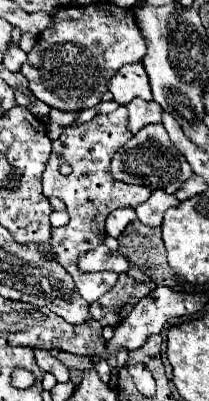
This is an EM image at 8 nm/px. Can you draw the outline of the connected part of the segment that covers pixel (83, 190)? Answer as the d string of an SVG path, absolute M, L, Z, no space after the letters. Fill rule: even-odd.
M118 107L114 113L108 115L96 115L88 123L74 125L66 129L54 143L52 143L52 155L48 159L46 171L42 175L44 183L44 195L46 197L58 197L66 203L70 213L70 223L64 227L52 227L50 247L56 261L72 275L78 293L88 301L96 301L100 295L104 295L118 279L118 274L92 273L84 275L82 271L76 271L76 255L82 255L84 251L90 251L92 247L98 247L104 237L104 219L110 211L118 207L138 207L150 197L148 187L140 185L128 185L122 181L116 181L110 175L110 161L114 153L132 137L132 133L126 127L126 107ZM62 163L72 165L70 175L60 175L58 167Z

